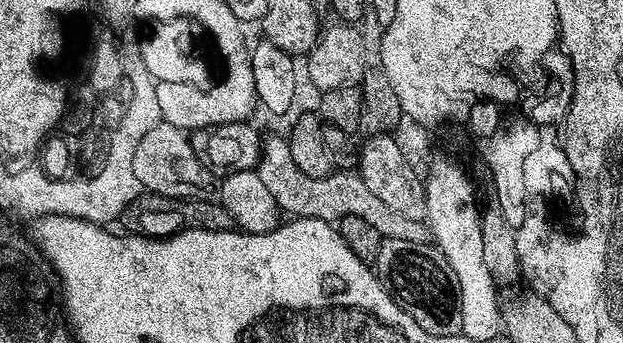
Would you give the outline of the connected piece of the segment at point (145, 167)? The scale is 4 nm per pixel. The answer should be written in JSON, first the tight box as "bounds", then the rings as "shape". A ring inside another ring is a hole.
{"bounds":[132,122,216,200],"shape":[[[158,122],[136,144],[136,156],[132,156],[132,172],[136,172],[136,180],[143,191],[168,196],[169,198],[185,198],[187,200],[210,200],[216,194],[216,175],[210,171],[203,159],[192,152],[190,134],[183,127],[173,126],[167,122]]]}

